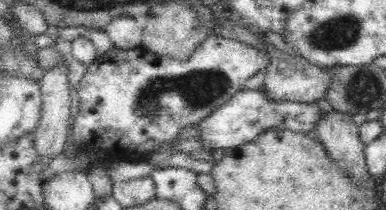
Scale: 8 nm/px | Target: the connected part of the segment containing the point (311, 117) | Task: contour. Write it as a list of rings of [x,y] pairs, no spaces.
[[[242,89],[232,94],[232,97],[218,106],[212,113],[202,118],[194,127],[197,129],[196,141],[204,148],[203,158],[211,158],[213,150],[217,148],[230,149],[251,142],[265,130],[271,127],[287,127],[294,132],[303,132],[313,136],[315,134],[314,124],[322,115],[313,103],[303,102],[276,102],[268,100],[260,90]]]

